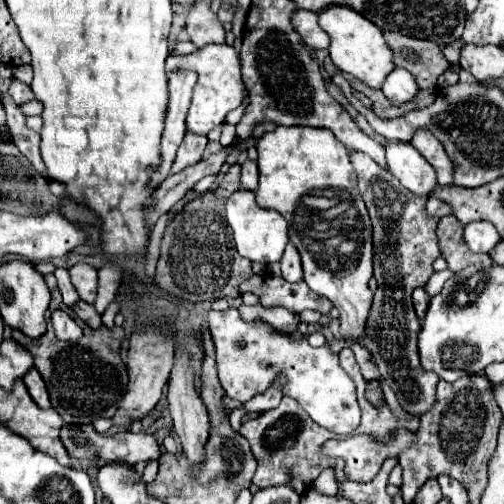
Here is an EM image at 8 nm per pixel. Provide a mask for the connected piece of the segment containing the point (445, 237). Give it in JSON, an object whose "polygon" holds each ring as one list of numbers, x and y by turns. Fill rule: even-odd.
{"polygon":[[448,215,448,217,440,219,438,239,440,239,442,257,448,261,448,267,454,273,462,271,468,265,478,265,482,269,492,265,488,255,476,255,476,253,470,253,470,249,466,249,464,225,460,223,460,227,458,227,458,219,454,215]]}

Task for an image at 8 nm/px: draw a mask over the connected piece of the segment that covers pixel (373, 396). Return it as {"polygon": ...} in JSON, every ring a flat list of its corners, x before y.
{"polygon":[[368,381,368,391,366,397,370,403,380,405,382,403,382,389,380,389,380,381]]}

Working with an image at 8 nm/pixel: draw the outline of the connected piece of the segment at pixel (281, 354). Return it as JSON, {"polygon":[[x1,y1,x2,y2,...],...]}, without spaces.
{"polygon":[[232,307,226,311,210,311,208,327,216,347,218,379,230,399,246,403,254,395,270,389,278,377,284,377,282,395,296,399,318,425,340,435,352,433,360,425,356,385,340,367,338,355,330,353,326,345,314,349,304,337,290,339,288,333,268,323,248,323]]}

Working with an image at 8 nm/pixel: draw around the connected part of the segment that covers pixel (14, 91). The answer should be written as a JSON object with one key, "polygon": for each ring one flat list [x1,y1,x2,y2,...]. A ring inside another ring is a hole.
{"polygon":[[12,79,12,85,10,85,10,91,8,91,8,93,10,93,10,97,14,97,14,101,16,101,18,105,34,99,32,89,30,89,26,83,18,81,18,79]]}

